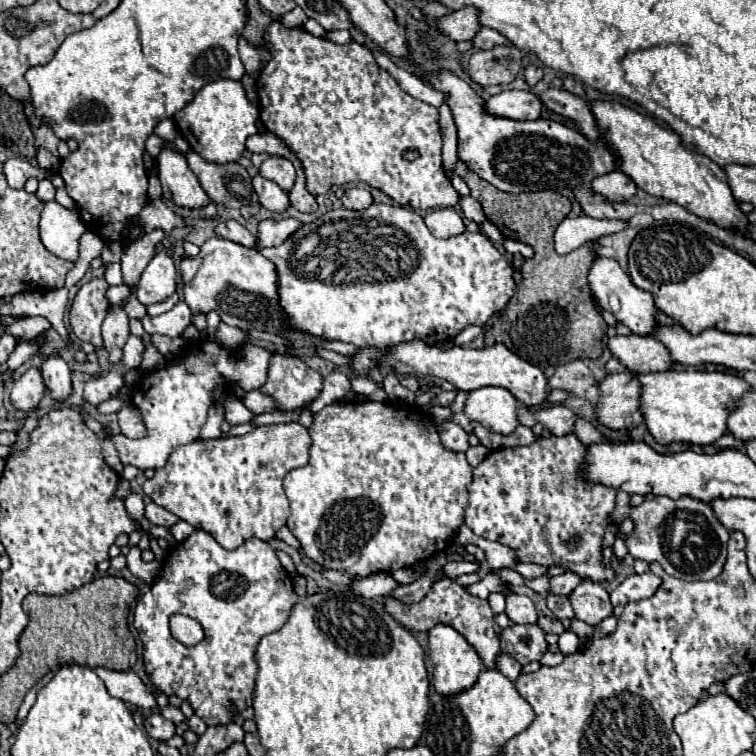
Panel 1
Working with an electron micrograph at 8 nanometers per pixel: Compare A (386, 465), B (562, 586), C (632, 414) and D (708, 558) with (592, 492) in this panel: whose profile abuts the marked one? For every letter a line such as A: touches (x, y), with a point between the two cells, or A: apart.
A: touches (467, 495)
B: touches (576, 573)
C: apart
D: touches (613, 508)

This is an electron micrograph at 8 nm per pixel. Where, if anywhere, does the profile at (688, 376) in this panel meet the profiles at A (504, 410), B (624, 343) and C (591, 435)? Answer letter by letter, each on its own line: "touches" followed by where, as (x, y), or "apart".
A: apart
B: touches (653, 372)
C: apart

